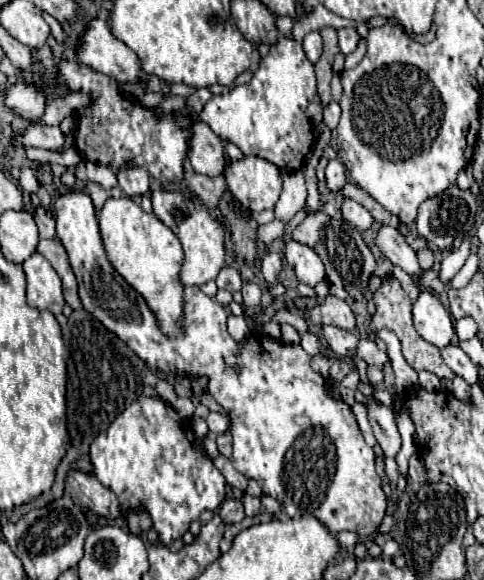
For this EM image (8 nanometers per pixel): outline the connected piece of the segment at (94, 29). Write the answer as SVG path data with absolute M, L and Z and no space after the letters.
M95 17L95 19L91 19L91 21L87 23L85 31L83 31L81 37L79 37L79 45L77 45L77 49L75 49L75 55L77 55L77 59L79 59L83 65L93 67L95 71L107 73L107 75L111 75L113 79L117 79L119 83L123 83L123 81L135 81L135 79L143 77L143 79L147 81L147 91L161 91L161 93L169 95L169 89L167 89L165 81L159 81L159 79L153 77L153 75L145 75L145 73L141 71L139 57L137 57L125 43L121 43L119 39L115 39L115 37L111 35L111 31L109 31L109 25L107 25L103 19L99 19L99 17Z

